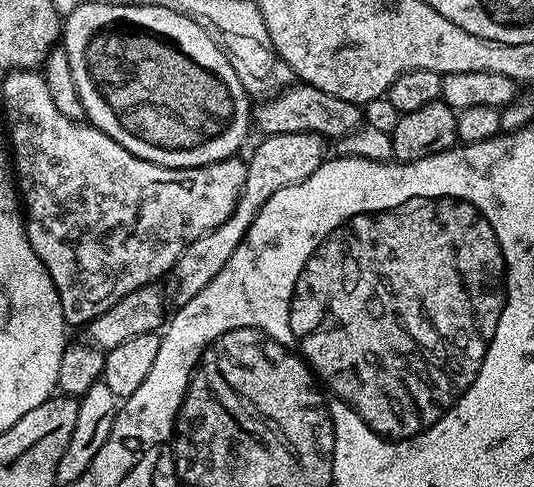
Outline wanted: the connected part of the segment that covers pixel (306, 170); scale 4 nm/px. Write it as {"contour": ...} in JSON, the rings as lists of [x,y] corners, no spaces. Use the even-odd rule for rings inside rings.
{"contour":[[[315,131],[268,135],[261,141],[263,143],[251,155],[248,155],[244,189],[240,193],[238,203],[234,206],[233,213],[228,217],[228,221],[224,221],[216,229],[205,231],[196,241],[189,243],[175,263],[172,280],[174,279],[174,295],[178,298],[179,304],[192,301],[192,297],[196,297],[196,293],[200,293],[200,289],[204,289],[208,285],[208,281],[212,281],[212,277],[216,277],[216,273],[220,273],[220,269],[224,269],[228,257],[232,257],[236,245],[240,245],[240,241],[244,241],[256,213],[260,213],[264,201],[268,201],[268,197],[272,197],[272,193],[284,189],[288,185],[296,185],[300,181],[304,181],[309,175],[316,173],[319,165],[326,162],[328,158],[325,147],[327,144],[324,142],[323,136],[317,135]]]}

